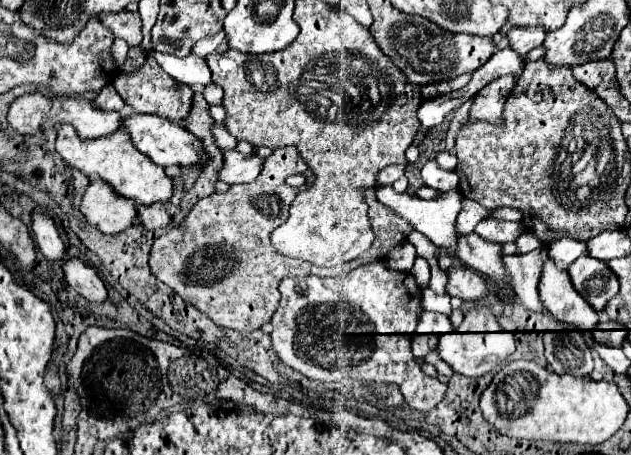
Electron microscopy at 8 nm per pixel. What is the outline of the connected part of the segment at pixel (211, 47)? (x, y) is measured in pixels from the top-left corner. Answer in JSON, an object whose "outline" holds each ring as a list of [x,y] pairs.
{"outline":[[[219,31],[219,33],[215,33],[215,35],[209,35],[209,37],[201,39],[201,41],[195,45],[193,53],[195,53],[197,57],[207,57],[209,53],[223,53],[223,51],[227,51],[227,49],[229,49],[227,35],[225,35],[225,31]]]}

